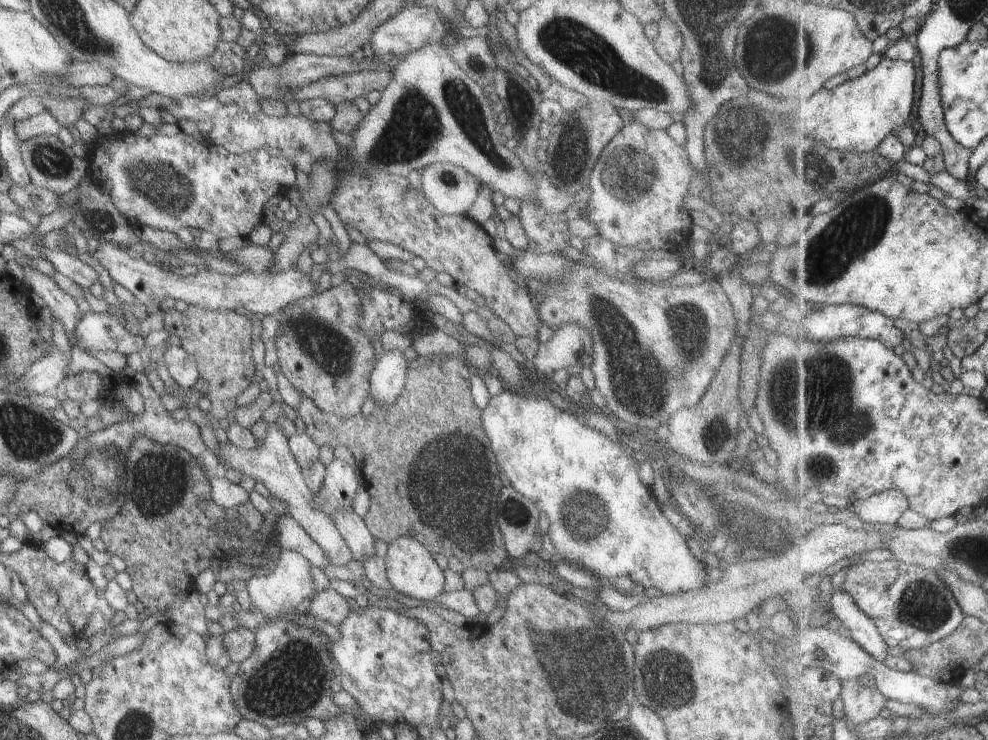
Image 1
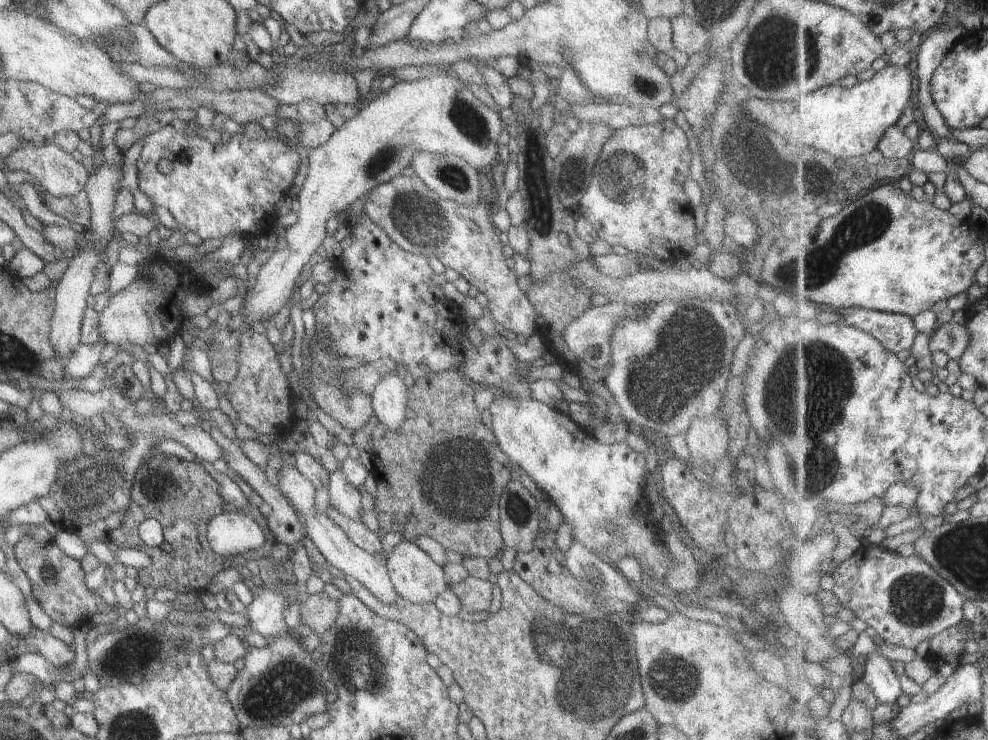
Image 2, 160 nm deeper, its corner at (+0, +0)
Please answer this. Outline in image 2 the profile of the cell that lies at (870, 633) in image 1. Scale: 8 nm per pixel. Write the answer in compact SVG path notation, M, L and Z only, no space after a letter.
M876 650L867 654L862 680L880 703L895 704L901 696L901 682L888 658Z

